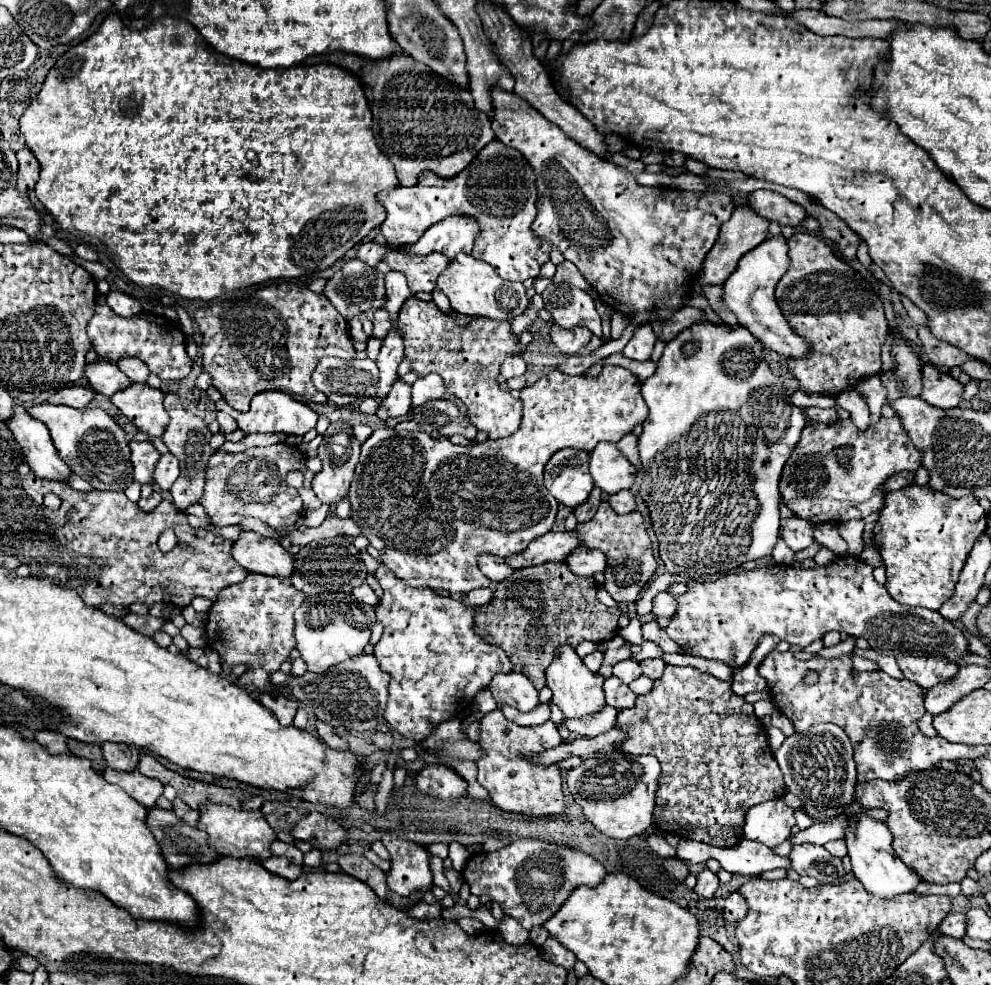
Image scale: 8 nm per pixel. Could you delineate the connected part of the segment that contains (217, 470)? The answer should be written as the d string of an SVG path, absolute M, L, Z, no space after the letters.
M277 443L269 447L253 447L243 453L213 453L205 473L205 493L199 503L205 507L213 525L239 525L241 521L255 517L271 529L287 529L297 523L303 513L303 501L297 489L285 485L289 471L301 471L305 475L303 487L311 487L313 473L305 467L305 455L295 445Z

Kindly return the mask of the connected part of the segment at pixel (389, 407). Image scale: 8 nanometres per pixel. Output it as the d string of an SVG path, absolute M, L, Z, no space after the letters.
M397 377L397 381L393 383L393 389L389 391L389 397L385 397L385 401L381 401L381 407L377 407L375 415L379 419L405 415L409 411L409 407L411 407L409 389L411 389L411 385L405 383L401 377Z

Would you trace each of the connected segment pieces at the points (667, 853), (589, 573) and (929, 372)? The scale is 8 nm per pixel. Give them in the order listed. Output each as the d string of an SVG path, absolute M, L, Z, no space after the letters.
M651 835L651 837L649 837L649 845L651 845L651 849L653 849L657 855L661 855L661 857L675 857L675 849L673 849L663 837Z
M579 547L577 551L573 551L565 563L569 565L569 569L575 575L581 577L593 577L595 573L605 573L605 565L607 565L607 557L599 551L599 549L589 549L589 547Z
M931 365L923 367L923 391L921 399L939 409L953 409L959 405L963 385L957 383L949 373L943 373Z

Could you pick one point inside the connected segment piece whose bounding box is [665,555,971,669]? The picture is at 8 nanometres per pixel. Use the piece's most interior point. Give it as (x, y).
(723, 620)

